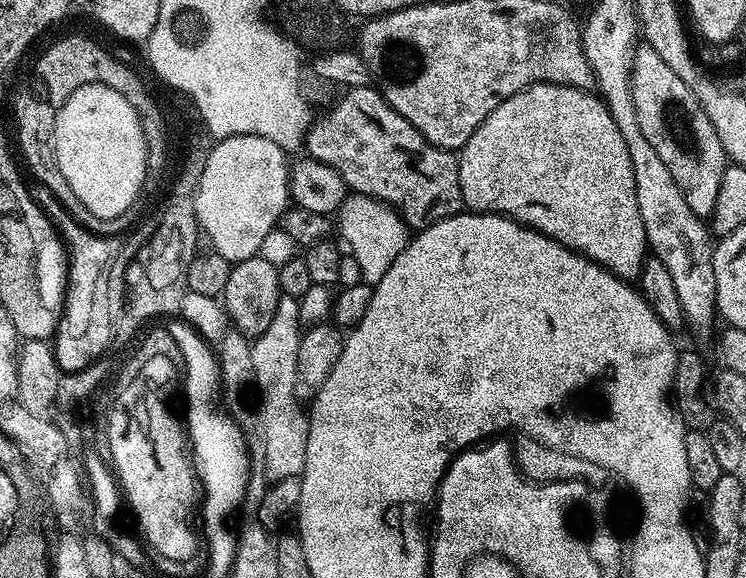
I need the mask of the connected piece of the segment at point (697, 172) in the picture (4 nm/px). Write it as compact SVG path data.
M647 46L637 47L632 63L632 97L642 134L646 134L658 158L662 158L670 174L674 174L674 182L678 182L686 206L690 206L698 217L711 217L718 202L718 190L722 187L722 174L730 161L726 150L722 150L718 133L710 126L710 118L706 118L706 110L702 110L698 98L690 94L690 86L686 86L686 82L682 82L682 78L678 78L678 74L674 74L674 70Z

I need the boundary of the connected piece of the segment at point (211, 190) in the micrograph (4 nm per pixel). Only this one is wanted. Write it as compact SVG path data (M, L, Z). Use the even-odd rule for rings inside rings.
M246 134L245 136L230 136L224 139L217 139L215 143L208 149L208 155L203 157L202 167L200 170L200 181L196 187L196 195L194 197L196 201L196 221L201 226L203 235L206 240L209 240L211 247L214 251L221 255L222 258L235 262L238 260L245 260L251 256L257 255L261 251L260 248L264 244L264 239L271 234L272 231L277 231L278 225L283 221L285 212L290 207L290 195L289 195L289 173L290 173L290 161L288 162L285 149L278 147L274 142L270 142L270 138L262 138L255 136L254 134Z

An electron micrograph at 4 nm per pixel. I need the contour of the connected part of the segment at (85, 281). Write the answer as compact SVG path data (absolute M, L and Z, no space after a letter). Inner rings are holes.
M32 184L27 191L29 198L40 205L42 214L52 221L53 228L66 245L68 283L64 289L64 313L56 327L54 351L61 373L80 372L107 350L112 340L112 315L116 312L112 283L123 281L128 261L134 259L138 250L142 250L144 243L152 237L153 227L140 224L133 232L126 233L124 240L120 236L95 236L61 206L50 189Z

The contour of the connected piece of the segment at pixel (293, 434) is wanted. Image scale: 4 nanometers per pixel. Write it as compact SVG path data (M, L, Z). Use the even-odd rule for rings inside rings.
M281 295L270 324L263 334L255 337L251 343L258 411L262 418L266 447L266 472L272 482L286 477L299 477L305 466L306 442L309 440L308 415L294 392L301 330L300 304L297 297Z

